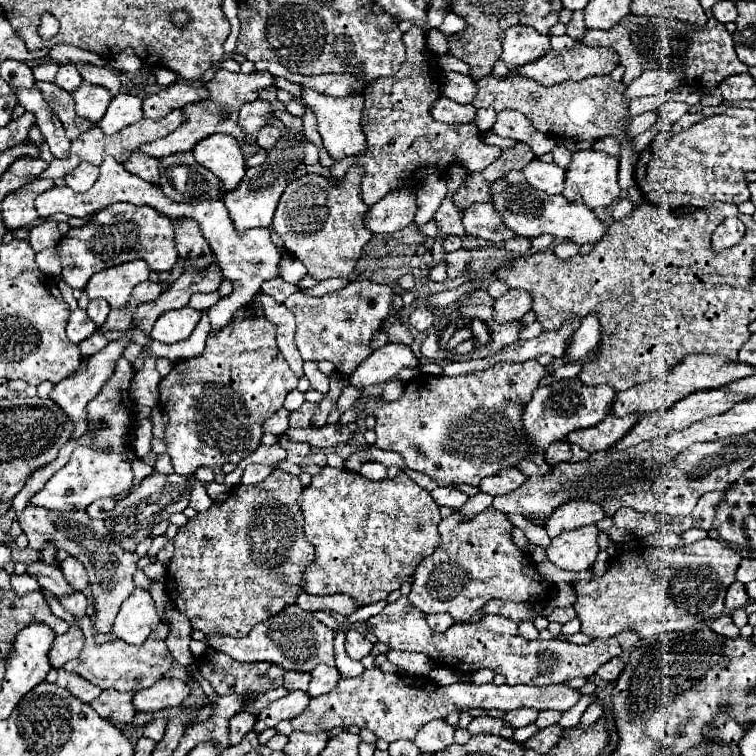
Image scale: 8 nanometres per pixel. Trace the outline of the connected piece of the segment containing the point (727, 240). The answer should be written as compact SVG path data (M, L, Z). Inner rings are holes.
M727 217L715 229L715 233L711 237L711 249L713 251L731 249L731 247L735 247L743 239L743 233L745 233L745 225L737 217Z

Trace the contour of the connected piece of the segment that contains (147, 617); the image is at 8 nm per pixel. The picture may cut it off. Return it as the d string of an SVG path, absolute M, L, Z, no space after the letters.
M135 589L131 597L121 605L111 635L131 645L141 645L149 633L159 625L159 615L149 591Z

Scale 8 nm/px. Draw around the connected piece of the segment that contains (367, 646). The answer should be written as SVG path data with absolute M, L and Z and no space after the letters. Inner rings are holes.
M349 631L347 637L345 637L345 649L347 649L347 655L351 659L363 659L371 653L371 643L365 641L365 637L361 633L355 633L355 631Z

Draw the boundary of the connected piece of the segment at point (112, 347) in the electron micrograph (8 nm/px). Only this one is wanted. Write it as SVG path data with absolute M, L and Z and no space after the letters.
M119 339L119 341L111 341L107 343L101 351L97 351L95 355L91 355L91 361L87 365L85 371L73 375L73 377L67 377L63 381L59 381L53 391L51 391L51 399L63 409L63 413L67 413L67 417L71 417L71 423L73 423L73 433L71 433L71 441L73 439L79 439L83 433L85 433L85 427L87 427L87 411L85 411L85 405L87 401L91 401L99 389L103 387L103 383L111 377L113 369L115 369L115 361L121 357L125 345L129 343L129 339Z

